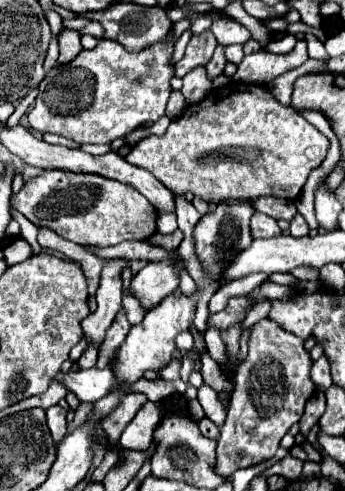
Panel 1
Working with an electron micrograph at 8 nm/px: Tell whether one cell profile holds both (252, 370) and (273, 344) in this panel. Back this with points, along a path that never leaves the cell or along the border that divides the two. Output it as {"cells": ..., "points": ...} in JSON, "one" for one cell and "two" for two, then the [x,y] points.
{"cells":"one","points":[[262,358]]}

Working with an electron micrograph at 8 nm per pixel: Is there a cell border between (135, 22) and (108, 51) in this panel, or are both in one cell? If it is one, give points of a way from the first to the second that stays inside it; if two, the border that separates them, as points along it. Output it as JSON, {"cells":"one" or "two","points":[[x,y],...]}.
{"cells":"two","points":[[102,39],[118,42],[118,44],[121,44],[130,52],[139,52],[169,35]]}

